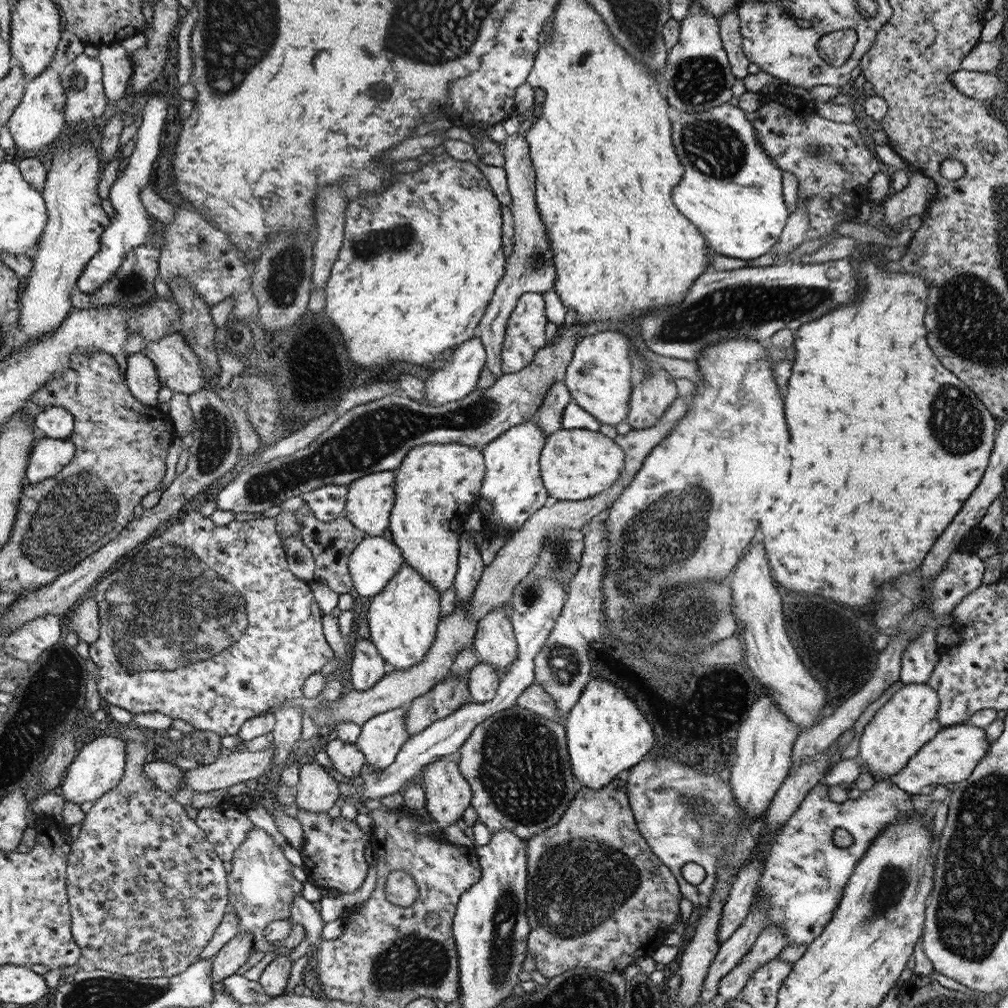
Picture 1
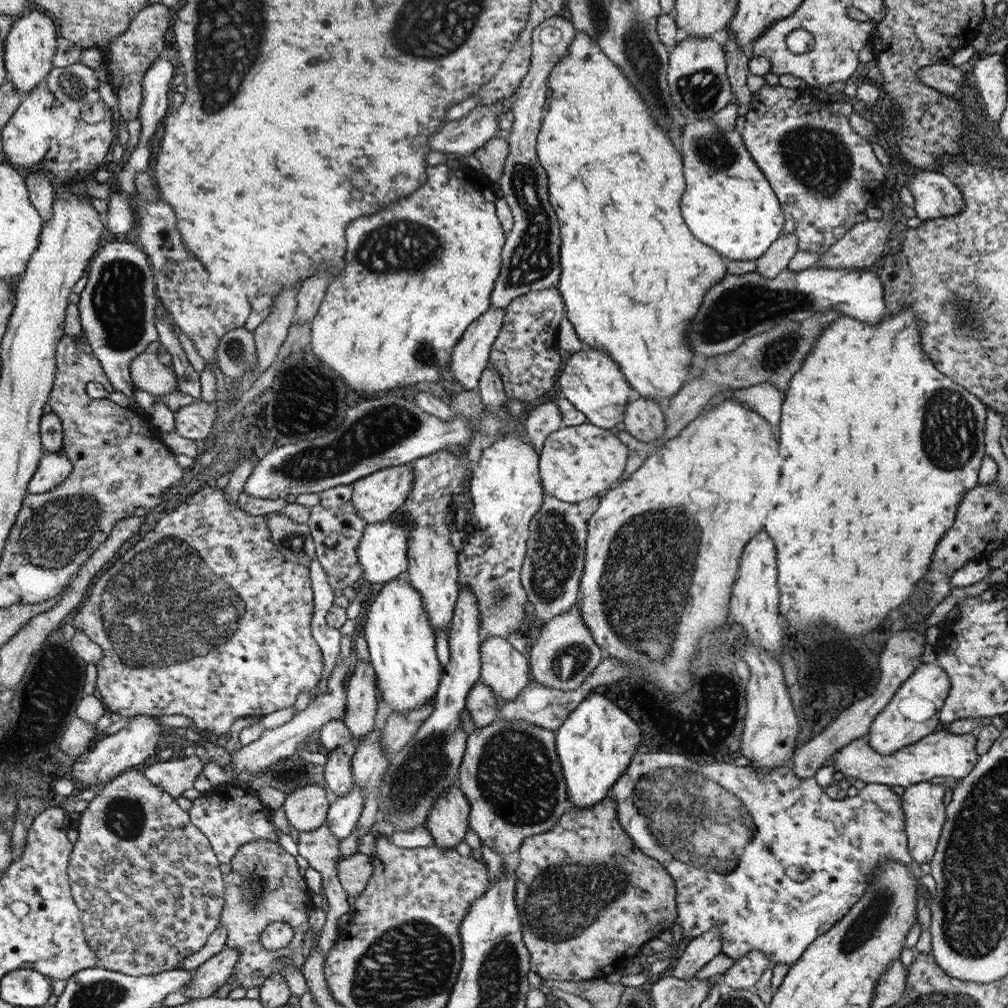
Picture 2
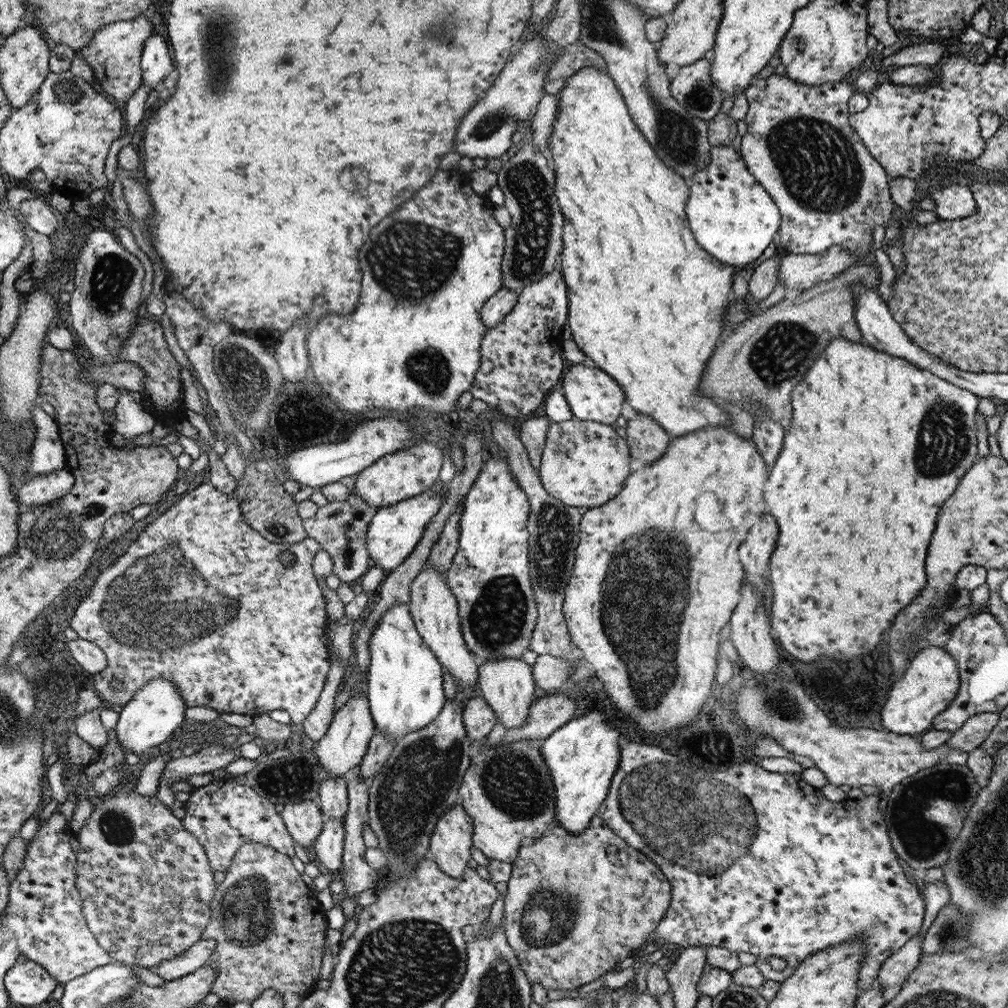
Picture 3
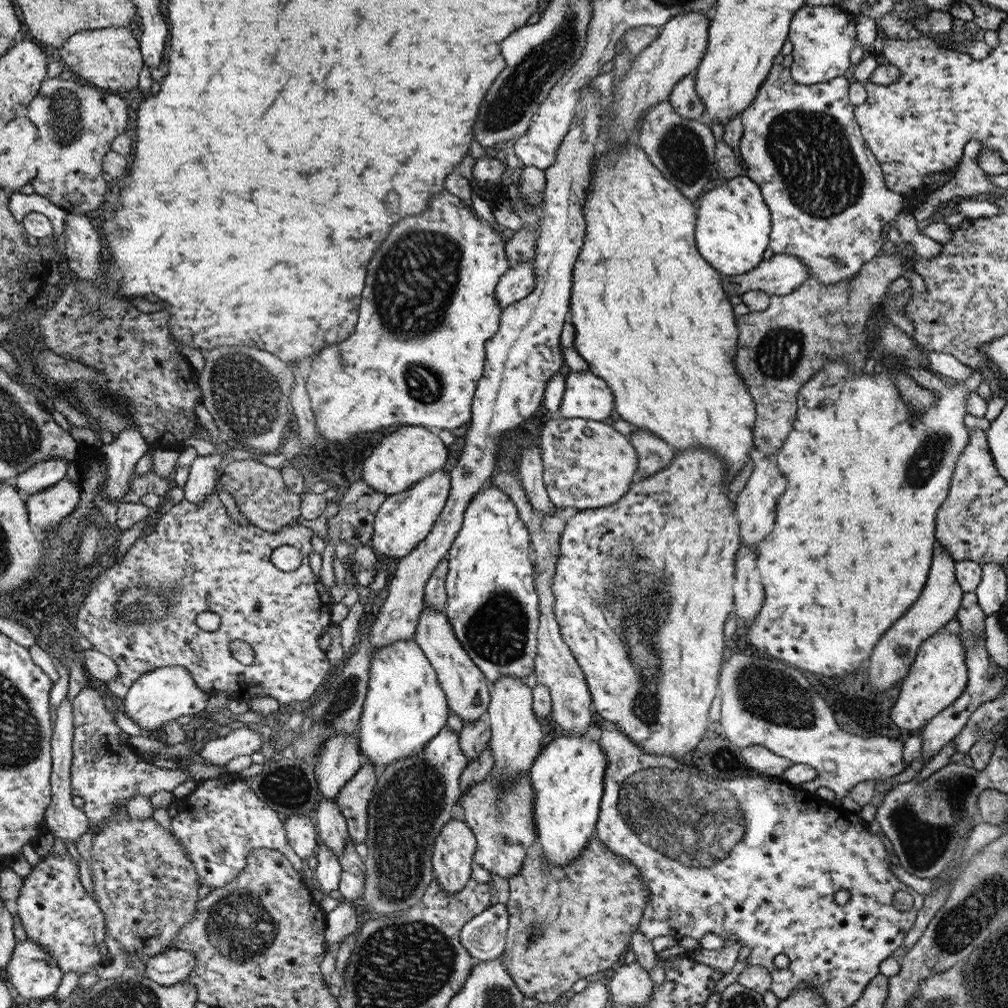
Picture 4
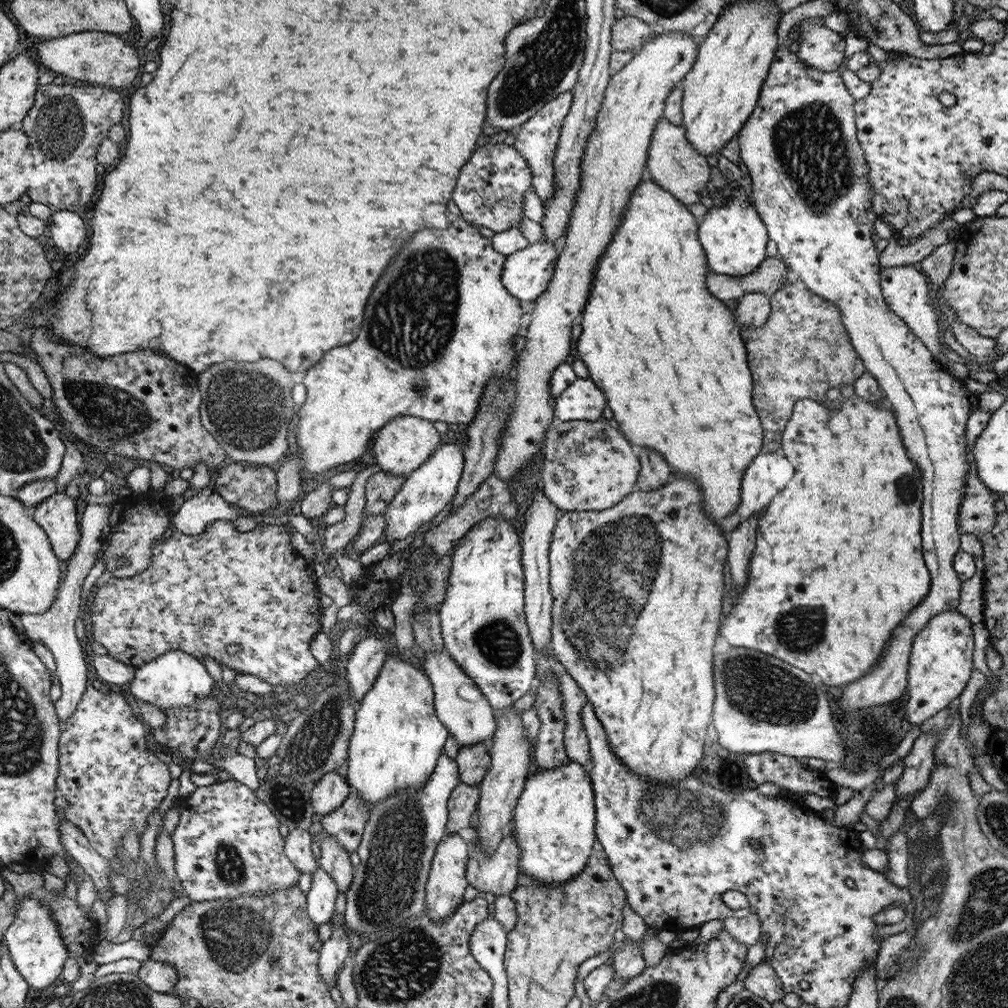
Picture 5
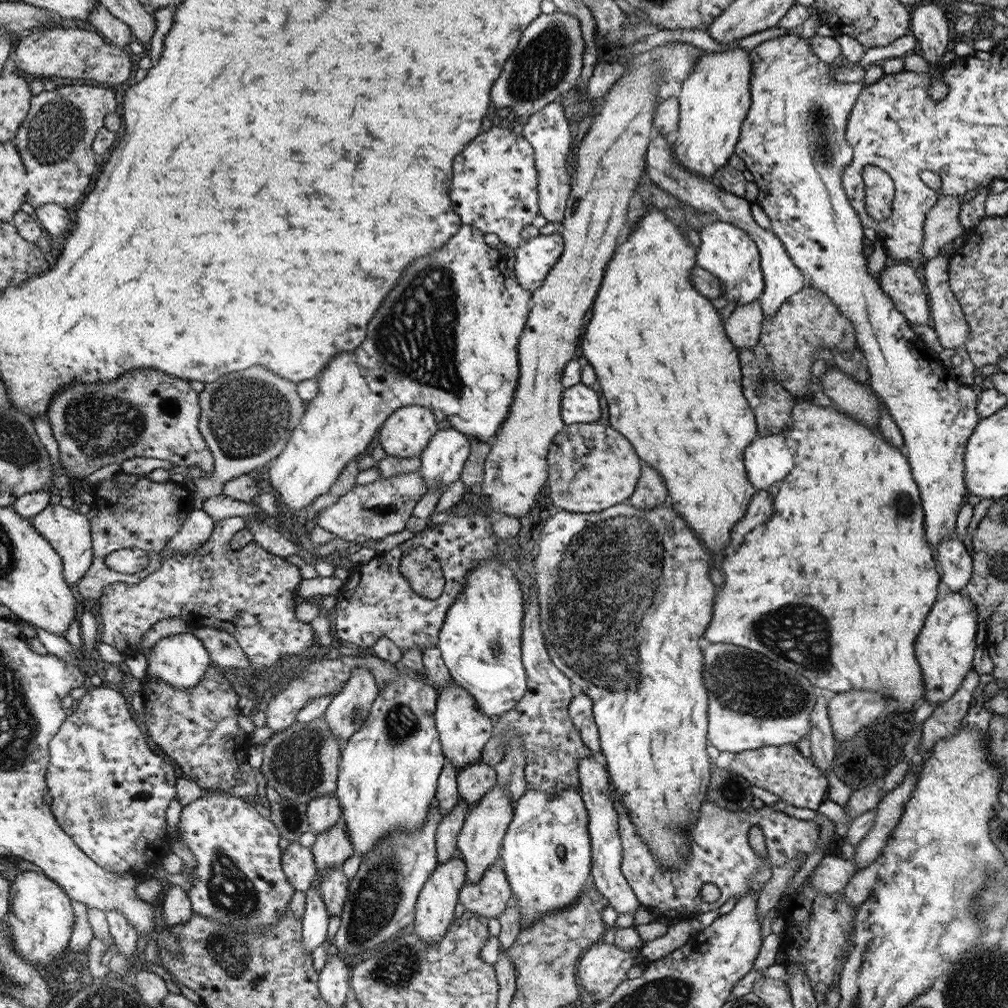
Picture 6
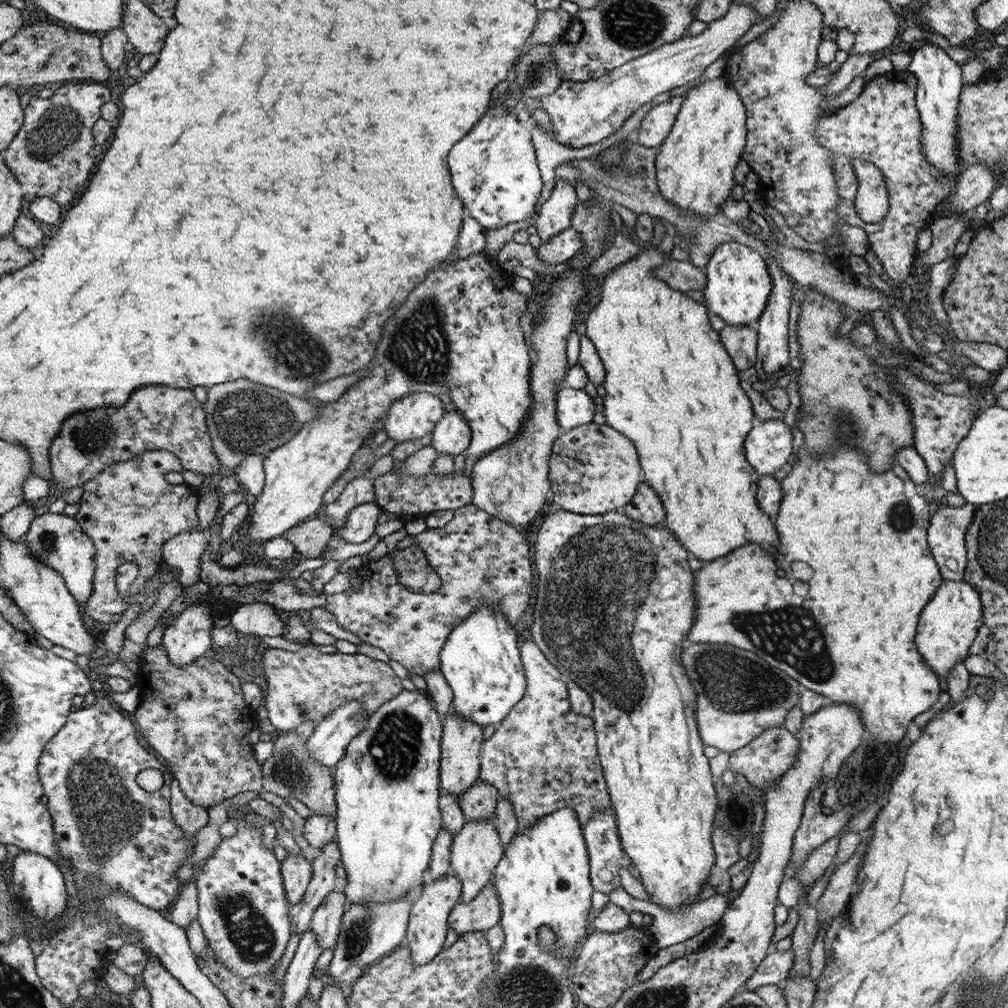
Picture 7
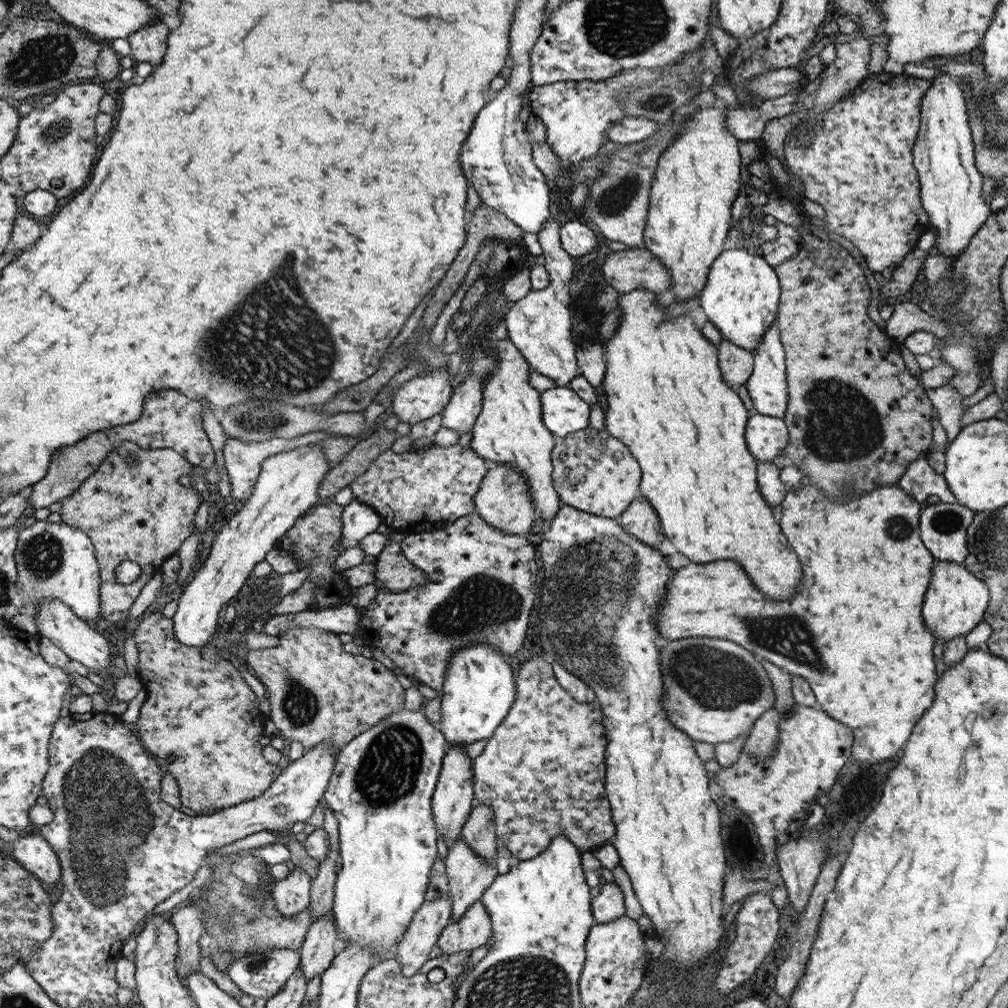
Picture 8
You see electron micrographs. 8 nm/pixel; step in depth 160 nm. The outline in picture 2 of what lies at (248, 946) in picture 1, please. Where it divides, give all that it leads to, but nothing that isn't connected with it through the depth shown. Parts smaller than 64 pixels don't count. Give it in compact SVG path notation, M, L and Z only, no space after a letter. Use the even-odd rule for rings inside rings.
M224 947L216 956L193 970L191 983L184 994L190 998L208 998L226 984L233 974L240 952L232 947Z

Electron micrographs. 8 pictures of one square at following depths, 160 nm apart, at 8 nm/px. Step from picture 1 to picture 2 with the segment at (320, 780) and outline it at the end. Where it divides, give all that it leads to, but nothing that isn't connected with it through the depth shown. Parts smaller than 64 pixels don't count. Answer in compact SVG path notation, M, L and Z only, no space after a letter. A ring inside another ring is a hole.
M304 786L287 796L283 807L282 810L292 828L298 832L310 832L326 822L330 804L324 788Z

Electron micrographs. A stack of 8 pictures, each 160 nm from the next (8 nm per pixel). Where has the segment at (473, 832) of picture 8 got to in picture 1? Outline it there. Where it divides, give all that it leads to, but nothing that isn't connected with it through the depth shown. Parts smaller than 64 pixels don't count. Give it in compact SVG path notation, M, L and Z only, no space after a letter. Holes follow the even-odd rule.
M488 663L477 664L469 675L469 691L471 702L487 703L498 692L501 675L500 670Z

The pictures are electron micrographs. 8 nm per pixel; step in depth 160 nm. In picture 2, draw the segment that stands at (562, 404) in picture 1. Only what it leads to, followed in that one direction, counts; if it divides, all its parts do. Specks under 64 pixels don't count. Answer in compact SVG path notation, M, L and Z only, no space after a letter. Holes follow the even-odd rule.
M549 400L530 411L525 425L523 434L540 455L546 437L563 425L558 400Z

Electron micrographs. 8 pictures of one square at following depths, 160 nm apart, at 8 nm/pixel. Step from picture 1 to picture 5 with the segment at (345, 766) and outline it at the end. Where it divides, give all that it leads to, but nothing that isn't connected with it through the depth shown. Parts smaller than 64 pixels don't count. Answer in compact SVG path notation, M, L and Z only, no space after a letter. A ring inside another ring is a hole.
M323 829L316 831L316 837L321 844L320 867L324 867L324 870L331 874L338 885L339 892L346 892L354 875L349 852L340 846L340 842L336 838L328 838L321 832Z

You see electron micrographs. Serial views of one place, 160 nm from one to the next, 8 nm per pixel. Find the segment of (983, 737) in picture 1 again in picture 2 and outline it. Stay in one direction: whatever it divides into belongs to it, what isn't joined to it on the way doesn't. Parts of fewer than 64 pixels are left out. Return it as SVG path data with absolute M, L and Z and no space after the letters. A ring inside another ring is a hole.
M944 726L932 734L921 738L918 742L908 744L904 748L897 750L894 754L878 754L872 747L867 735L842 746L837 750L832 758L833 765L839 776L850 777L852 781L862 781L865 784L880 784L892 786L903 786L904 789L914 784L918 785L924 781L939 781L943 778L962 779L973 770L977 764L979 754L976 752L977 736L973 733L954 734L944 730Z

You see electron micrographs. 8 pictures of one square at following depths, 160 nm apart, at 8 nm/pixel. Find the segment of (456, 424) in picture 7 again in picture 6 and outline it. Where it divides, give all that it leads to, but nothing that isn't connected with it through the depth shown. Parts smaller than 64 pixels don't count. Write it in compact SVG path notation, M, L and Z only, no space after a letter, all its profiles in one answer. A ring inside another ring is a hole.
M452 426L438 430L438 433L432 437L420 456L421 467L419 472L421 472L421 477L427 486L426 496L430 493L433 494L437 486L443 486L443 490L446 491L452 482L456 482L462 474L462 468L464 468L464 462L468 456L470 456L470 440L462 431L458 431Z

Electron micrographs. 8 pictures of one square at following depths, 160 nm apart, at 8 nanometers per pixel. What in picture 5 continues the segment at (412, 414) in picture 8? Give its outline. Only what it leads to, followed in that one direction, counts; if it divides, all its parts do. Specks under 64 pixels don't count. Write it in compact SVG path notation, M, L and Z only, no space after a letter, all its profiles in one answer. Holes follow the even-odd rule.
M403 414L392 419L386 427L379 431L376 442L372 445L372 452L376 459L375 464L379 466L380 471L406 477L422 466L441 443L442 438L430 421L419 416Z

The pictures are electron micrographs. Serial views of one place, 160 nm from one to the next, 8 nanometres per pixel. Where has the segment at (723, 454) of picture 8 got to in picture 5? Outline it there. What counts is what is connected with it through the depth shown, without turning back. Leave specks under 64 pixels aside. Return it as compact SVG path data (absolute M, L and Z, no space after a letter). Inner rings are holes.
M646 177L640 186L637 186L634 192L631 194L631 200L628 201L626 214L623 216L623 220L620 221L619 228L616 229L614 240L612 240L610 246L608 246L606 252L603 256L600 257L598 268L595 270L595 288L592 289L591 297L588 298L587 308L585 309L584 318L581 319L582 332L577 340L576 344L576 357L585 362L587 369L589 370L589 378L592 379L596 386L600 387L600 390L603 390L603 393L608 397L608 404L612 409L614 420L618 422L620 428L624 431L624 434L628 435L628 438L632 438L632 442L636 444L642 444L642 446L650 446L654 450L658 450L666 462L670 466L674 466L676 470L674 472L682 474L682 477L688 477L693 481L696 481L701 486L701 492L703 494L703 507L705 513L712 519L714 522L720 523L725 516L728 514L736 512L737 506L740 504L741 499L741 482L748 468L748 465L756 458L756 455L761 452L763 448L763 426L760 423L757 410L753 405L753 378L751 377L751 370L749 369L749 364L746 356L746 348L744 341L741 337L741 327L739 322L736 321L734 315L727 306L724 305L723 301L714 298L712 294L708 293L706 286L707 274L710 271L710 268L707 263L707 258L705 257L705 252L701 242L699 241L698 229L699 225L696 223L696 218L689 211L689 206L682 204L673 194L670 194L668 191L665 191L660 185L657 185L651 178Z

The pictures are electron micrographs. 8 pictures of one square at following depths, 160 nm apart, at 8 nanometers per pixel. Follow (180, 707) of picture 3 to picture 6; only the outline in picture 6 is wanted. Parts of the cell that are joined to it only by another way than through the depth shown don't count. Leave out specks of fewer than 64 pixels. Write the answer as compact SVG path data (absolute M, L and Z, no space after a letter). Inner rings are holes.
M188 631L158 640L152 652L147 654L147 665L149 667L144 677L147 675L162 678L164 682L171 683L171 686L175 688L192 688L206 676L208 667L211 665L211 658L202 641Z

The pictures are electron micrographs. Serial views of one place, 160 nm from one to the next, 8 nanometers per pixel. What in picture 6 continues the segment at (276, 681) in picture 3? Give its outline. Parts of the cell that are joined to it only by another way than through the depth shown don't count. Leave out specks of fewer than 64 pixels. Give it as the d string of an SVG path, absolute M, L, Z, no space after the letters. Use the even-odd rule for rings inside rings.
M234 516L225 518L215 522L213 533L210 535L210 538L206 540L206 542L198 547L194 552L191 553L181 553L178 551L177 553L168 553L165 555L163 566L160 570L156 570L155 574L144 578L142 581L137 582L136 584L126 584L120 583L116 585L108 585L106 590L104 590L104 596L102 596L102 604L100 607L100 616L102 617L102 642L106 644L110 644L110 646L114 646L124 654L124 656L134 656L138 653L138 648L140 648L140 644L142 644L142 638L144 638L144 634L156 624L156 622L160 622L163 618L182 618L184 622L187 622L189 628L191 627L204 627L208 628L220 628L224 632L229 632L234 638L237 638L238 644L243 648L243 651L247 654L249 660L249 666L252 668L257 668L259 672L262 672L264 668L268 667L269 669L274 667L274 664L278 664L286 654L290 654L290 656L302 656L304 652L312 646L312 640L314 640L314 632L312 632L312 628L310 628L310 623L305 623L296 617L294 613L296 610L296 597L298 595L298 590L300 584L300 580L302 580L302 576L300 576L300 570L296 568L295 565L288 563L284 557L280 555L272 554L271 551L266 550L266 547L252 540L243 548L239 550L232 550L230 547L230 540L232 540L232 536L236 534L239 530L242 530L244 526L246 526L247 521L246 518L240 516Z

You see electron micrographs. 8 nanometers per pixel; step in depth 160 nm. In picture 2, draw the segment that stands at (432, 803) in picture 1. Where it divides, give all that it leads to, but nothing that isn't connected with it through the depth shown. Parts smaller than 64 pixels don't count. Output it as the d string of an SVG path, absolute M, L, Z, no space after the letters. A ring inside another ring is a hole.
M452 786L436 802L426 822L436 848L450 851L464 840L468 830L468 812L471 812L470 800L458 786Z

